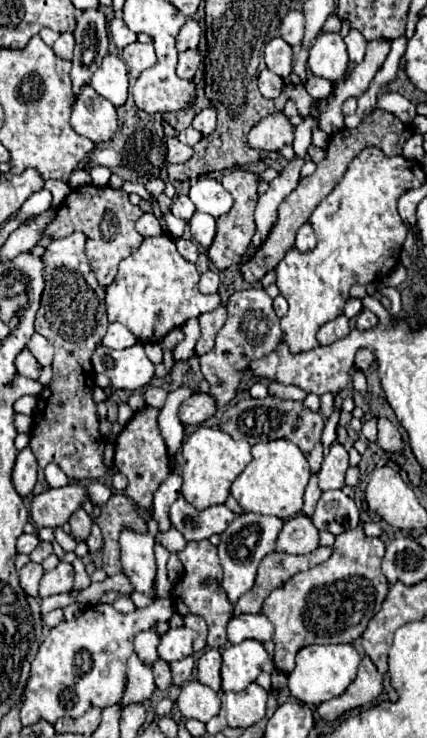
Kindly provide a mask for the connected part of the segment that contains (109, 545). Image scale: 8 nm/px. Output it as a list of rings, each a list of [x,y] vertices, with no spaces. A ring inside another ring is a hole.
[[[112,494],[110,500],[102,506],[100,516],[96,518],[96,524],[102,530],[104,536],[104,572],[108,576],[114,576],[120,572],[120,532],[122,530],[136,530],[144,532],[146,522],[138,514],[134,502],[126,494]]]

